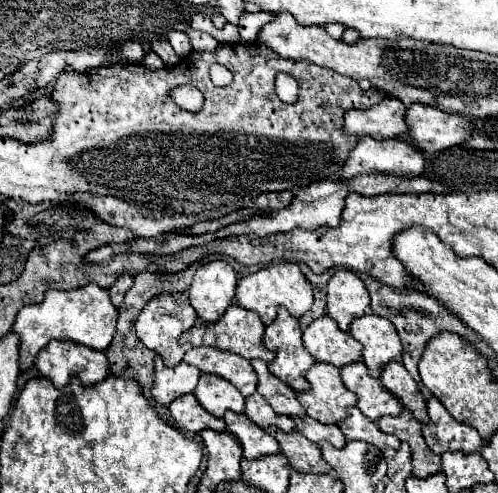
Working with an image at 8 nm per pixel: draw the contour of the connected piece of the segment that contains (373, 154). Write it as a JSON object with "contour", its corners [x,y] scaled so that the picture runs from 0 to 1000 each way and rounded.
{"contour":[[[727,276],[715,296],[703,304],[699,325],[691,329],[679,365],[703,365],[719,353],[791,353],[791,357],[811,357],[811,361],[831,361],[843,357],[851,345],[851,316],[843,304],[835,304],[827,292],[803,280],[783,280],[783,284],[751,284],[743,276]]]}

